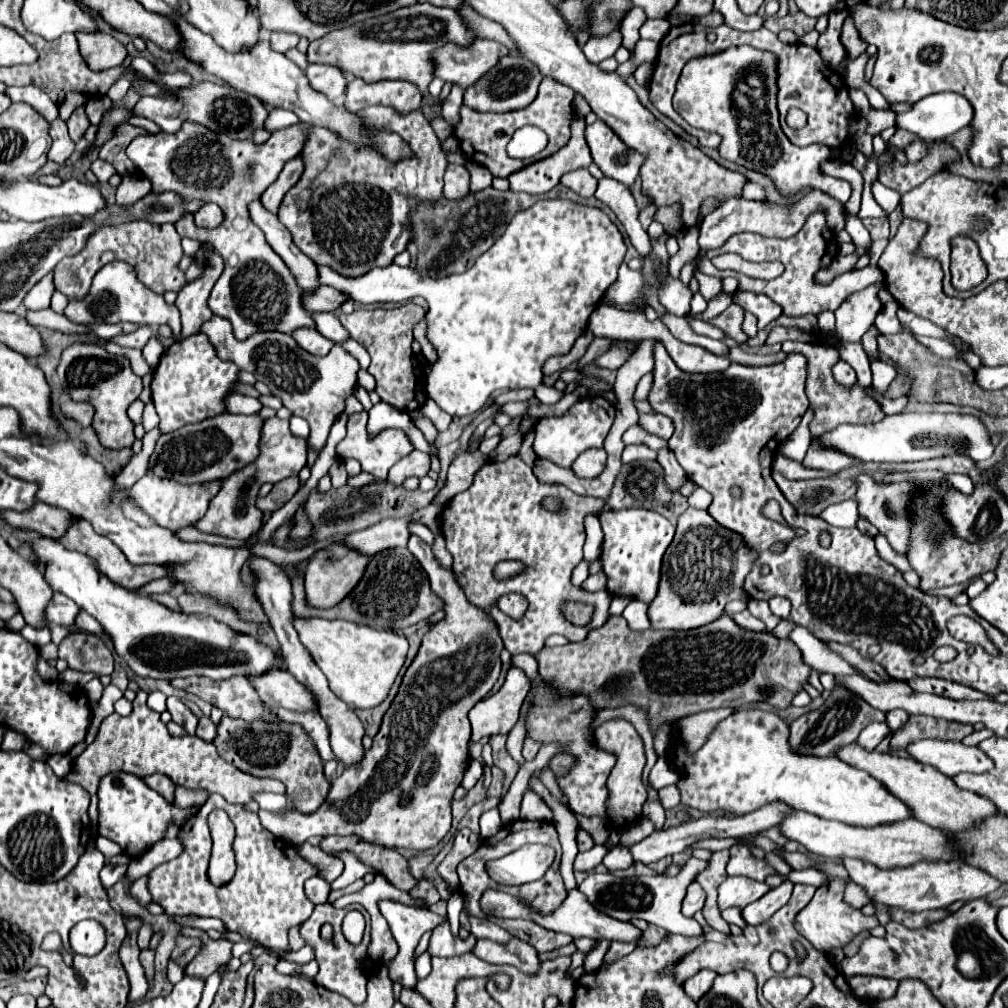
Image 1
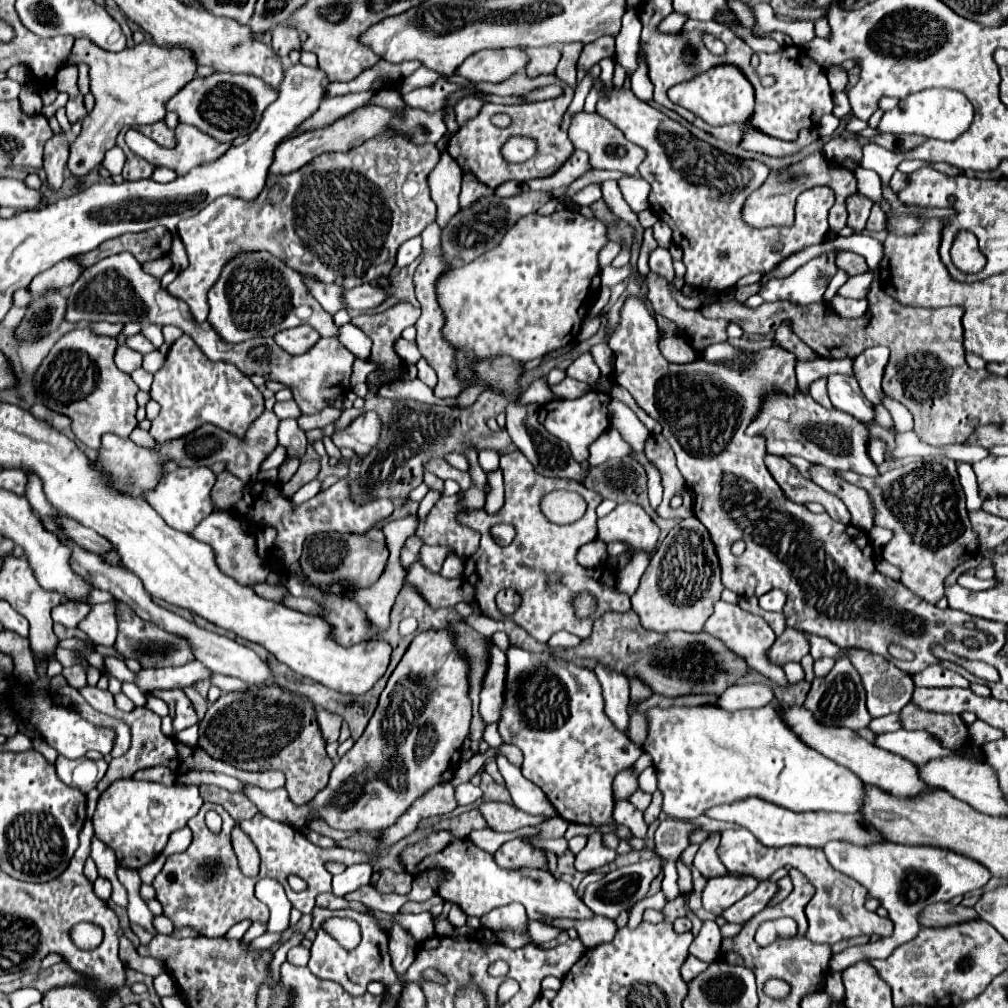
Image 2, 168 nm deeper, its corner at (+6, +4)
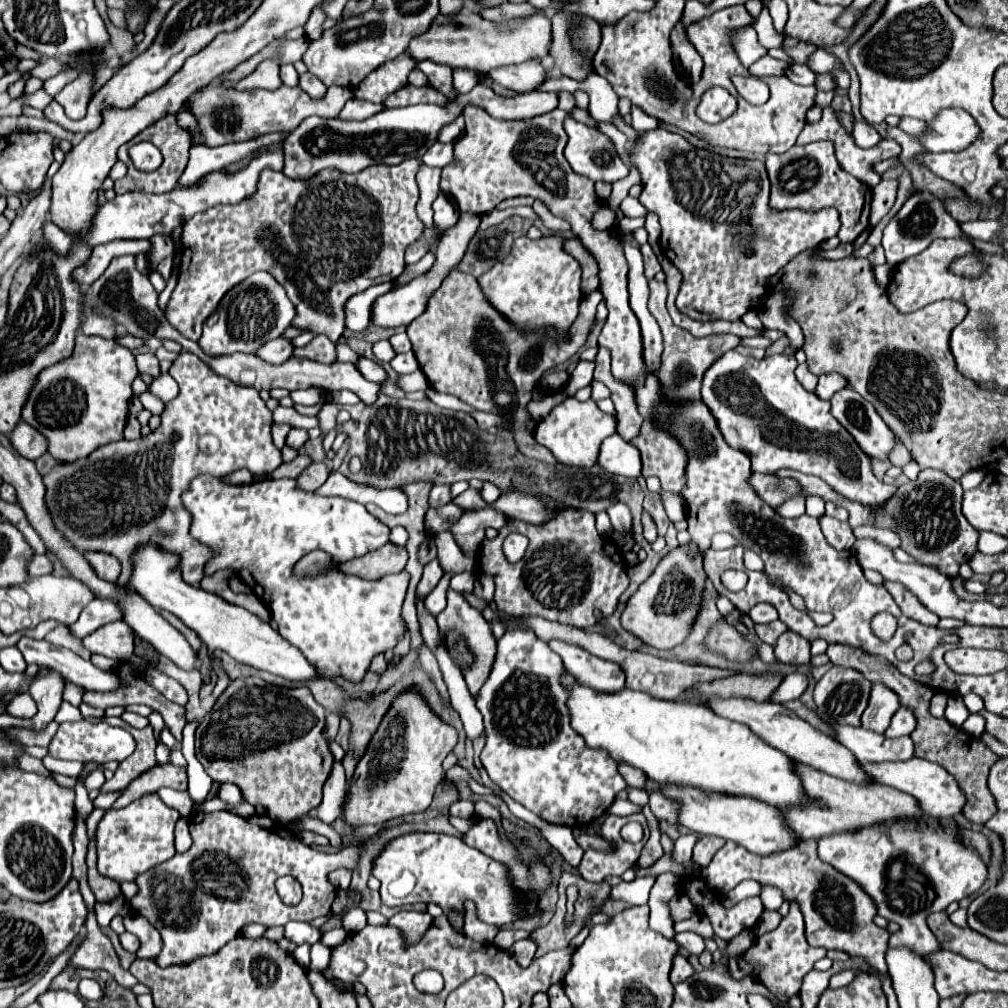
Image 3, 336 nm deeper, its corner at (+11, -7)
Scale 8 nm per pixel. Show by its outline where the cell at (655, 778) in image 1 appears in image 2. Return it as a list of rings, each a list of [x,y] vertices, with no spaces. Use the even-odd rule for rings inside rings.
[[[649,766],[643,770],[643,774],[639,776],[639,788],[645,790],[645,792],[655,792],[657,790],[657,776],[655,776],[655,770]]]

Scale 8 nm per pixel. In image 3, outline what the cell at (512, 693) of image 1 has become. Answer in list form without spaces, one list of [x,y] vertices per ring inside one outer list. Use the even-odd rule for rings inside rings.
[[[448,589],[448,605],[446,609],[436,617],[438,621],[438,627],[440,627],[440,637],[442,641],[454,649],[458,645],[458,641],[464,641],[466,649],[474,655],[474,663],[468,665],[468,669],[464,669],[464,679],[466,679],[466,685],[470,689],[470,695],[474,699],[478,699],[478,693],[482,689],[482,685],[486,683],[490,671],[492,671],[492,663],[494,663],[494,655],[496,655],[496,639],[492,635],[492,629],[488,625],[488,621],[482,617],[480,611],[476,611],[474,607],[470,607],[464,597],[452,589]]]

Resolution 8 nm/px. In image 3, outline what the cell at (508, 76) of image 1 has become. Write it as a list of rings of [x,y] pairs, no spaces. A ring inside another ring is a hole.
[[[458,117],[454,123],[442,127],[442,131],[440,131],[440,135],[438,135],[438,141],[442,141],[442,143],[452,143],[452,141],[456,141],[456,139],[462,135],[462,131],[464,131],[464,119]]]

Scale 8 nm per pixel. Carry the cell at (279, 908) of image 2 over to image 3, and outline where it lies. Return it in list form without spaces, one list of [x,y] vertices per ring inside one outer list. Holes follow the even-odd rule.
[[[290,921],[284,925],[284,937],[288,941],[294,941],[296,945],[302,943],[316,943],[320,939],[320,931],[316,927],[312,927],[310,923],[300,923],[300,921]]]

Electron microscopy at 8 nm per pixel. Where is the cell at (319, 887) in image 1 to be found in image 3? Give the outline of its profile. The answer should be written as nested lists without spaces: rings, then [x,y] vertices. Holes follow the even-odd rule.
[[[286,875],[286,877],[280,877],[276,881],[276,889],[278,889],[278,895],[280,899],[286,903],[286,905],[298,905],[300,899],[302,899],[302,889],[300,889],[300,883]]]

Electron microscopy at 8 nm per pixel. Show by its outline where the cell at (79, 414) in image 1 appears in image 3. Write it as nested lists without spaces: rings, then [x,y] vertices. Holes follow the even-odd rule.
[[[20,421],[16,425],[16,429],[10,435],[10,441],[18,453],[22,453],[26,459],[32,459],[32,461],[36,461],[40,455],[44,455],[48,451],[46,437],[24,421]]]

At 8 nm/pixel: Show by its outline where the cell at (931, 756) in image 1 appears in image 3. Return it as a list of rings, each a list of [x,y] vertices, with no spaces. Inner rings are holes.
[[[836,727],[836,735],[836,739],[862,763],[908,761],[914,757],[914,743],[910,737],[884,739],[884,735],[864,727]]]

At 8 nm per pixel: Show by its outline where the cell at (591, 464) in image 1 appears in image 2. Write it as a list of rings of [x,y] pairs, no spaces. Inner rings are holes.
[[[607,428],[607,432],[603,432],[603,436],[599,436],[591,448],[589,448],[589,464],[591,466],[599,466],[607,460],[613,460],[613,458],[623,458],[623,456],[629,456],[633,454],[633,448],[629,442],[623,440],[623,436],[619,434],[617,428]]]

